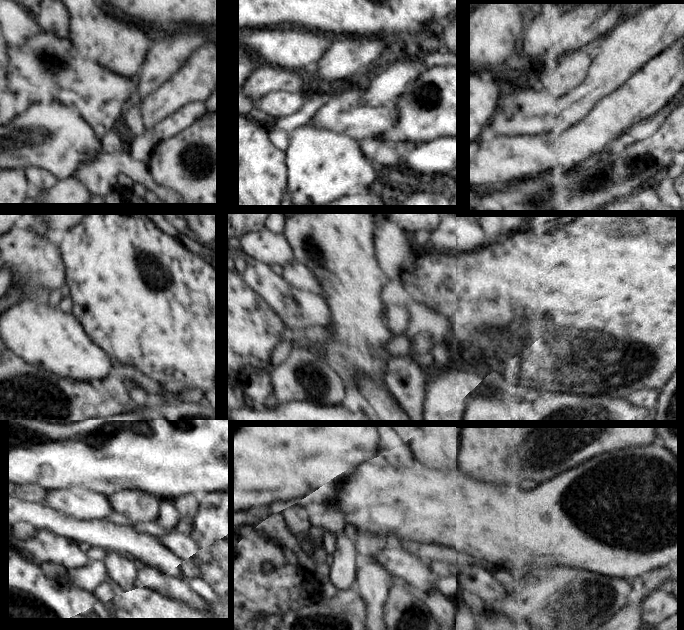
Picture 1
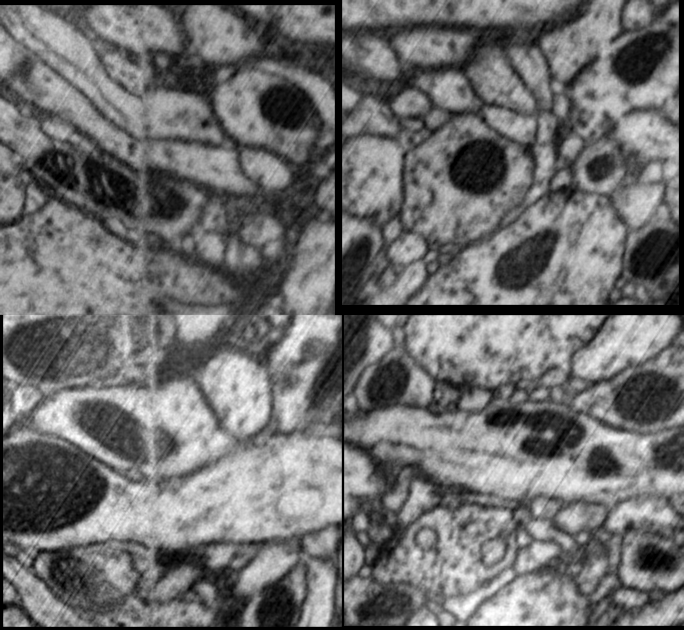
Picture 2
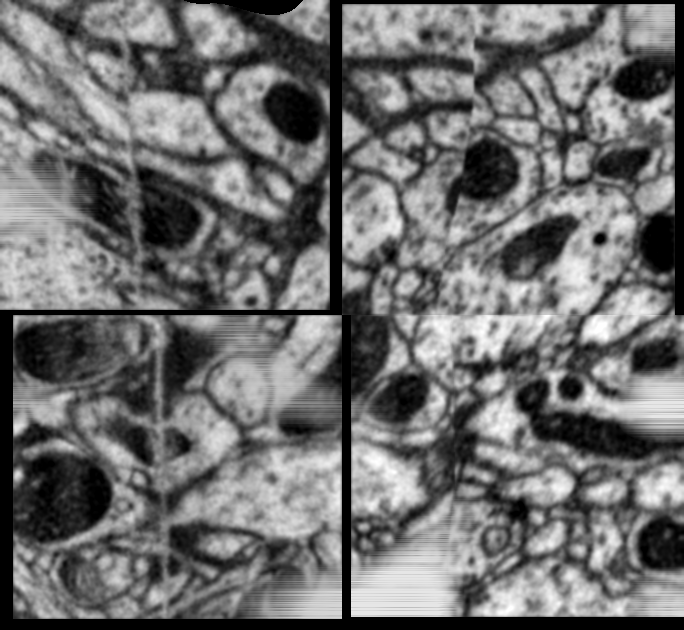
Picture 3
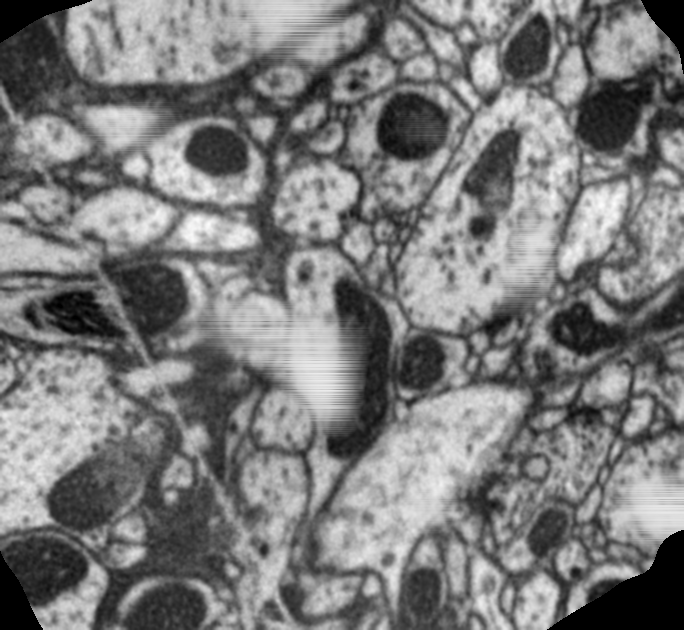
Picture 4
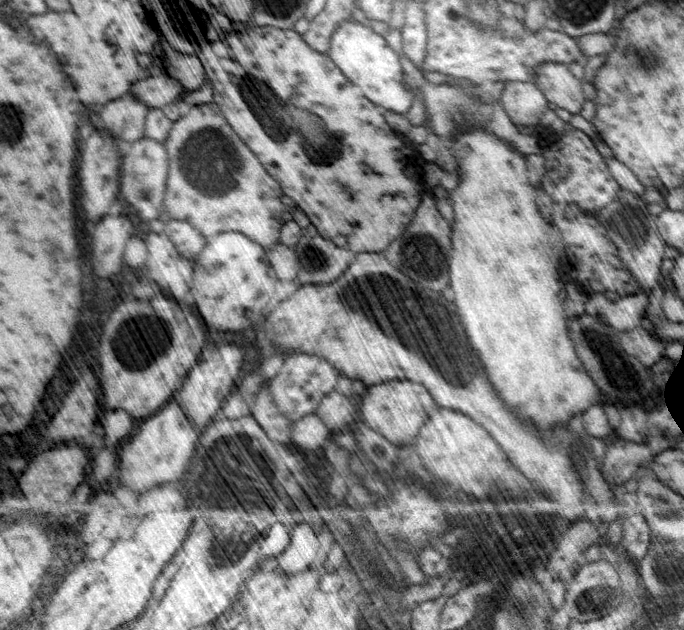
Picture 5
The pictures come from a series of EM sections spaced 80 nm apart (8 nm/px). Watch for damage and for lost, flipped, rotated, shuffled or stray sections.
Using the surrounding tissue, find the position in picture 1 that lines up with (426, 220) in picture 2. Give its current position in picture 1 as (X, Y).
(246, 220)

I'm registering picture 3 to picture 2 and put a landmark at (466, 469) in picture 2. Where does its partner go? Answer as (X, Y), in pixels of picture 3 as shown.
(475, 457)

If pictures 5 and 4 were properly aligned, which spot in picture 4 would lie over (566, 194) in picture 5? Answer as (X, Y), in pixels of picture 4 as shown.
(551, 451)

